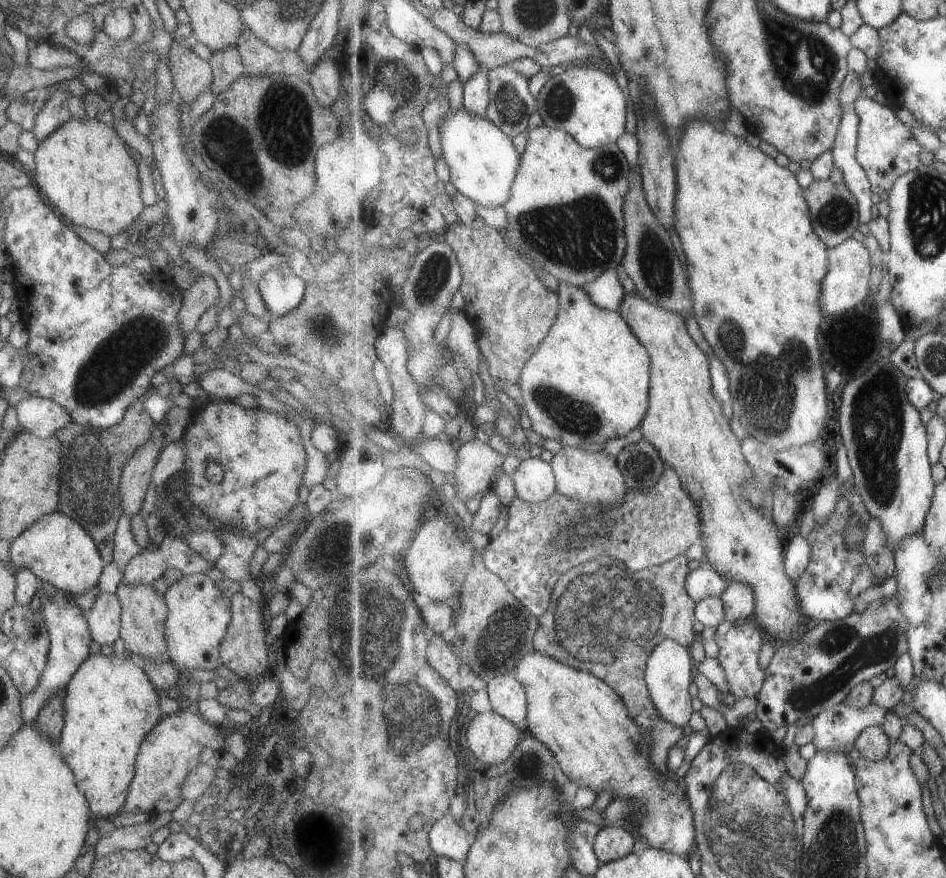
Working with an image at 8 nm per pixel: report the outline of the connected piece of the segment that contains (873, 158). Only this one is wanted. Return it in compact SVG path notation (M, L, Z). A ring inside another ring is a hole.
M865 96L860 97L854 106L860 119L857 161L863 166L874 193L879 195L889 192L905 172L919 167L921 164L919 154L924 147L915 140L911 128L905 126L889 106L879 104L873 98Z

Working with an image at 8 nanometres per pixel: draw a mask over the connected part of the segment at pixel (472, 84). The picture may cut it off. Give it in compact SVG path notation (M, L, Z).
M480 66L479 72L464 85L464 106L475 116L487 118L489 108L489 72L487 66Z

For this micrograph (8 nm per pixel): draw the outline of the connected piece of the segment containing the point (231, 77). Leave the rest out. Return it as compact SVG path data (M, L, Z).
M236 46L215 50L212 52L208 64L212 71L210 90L214 96L225 92L243 72L241 56L239 56Z

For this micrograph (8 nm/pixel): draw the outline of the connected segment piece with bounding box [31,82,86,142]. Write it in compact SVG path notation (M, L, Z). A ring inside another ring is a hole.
M61 83L35 116L31 132L37 142L47 138L51 132L55 132L69 118L75 117L77 120L83 120L86 117L82 99L71 94L69 90L65 90Z

